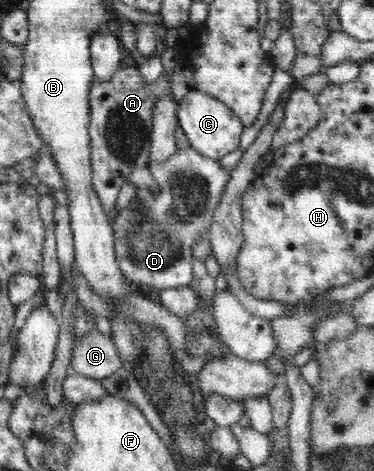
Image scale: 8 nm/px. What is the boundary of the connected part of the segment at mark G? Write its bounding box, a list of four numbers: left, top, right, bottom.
[69,329,124,381]

